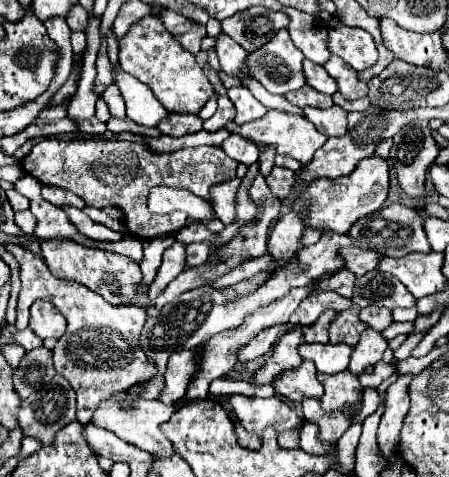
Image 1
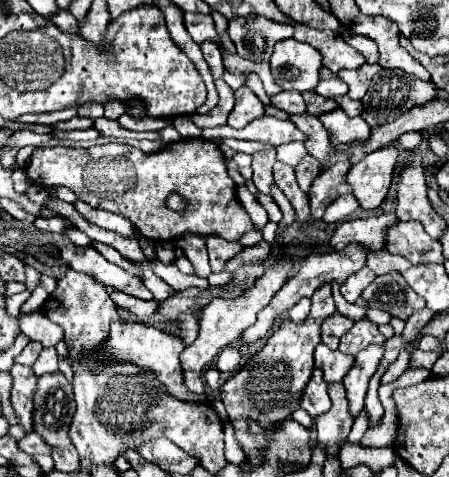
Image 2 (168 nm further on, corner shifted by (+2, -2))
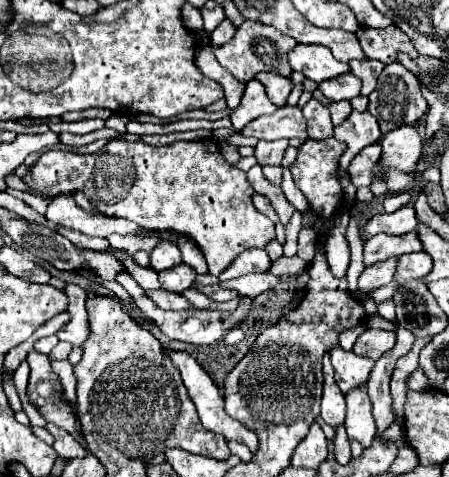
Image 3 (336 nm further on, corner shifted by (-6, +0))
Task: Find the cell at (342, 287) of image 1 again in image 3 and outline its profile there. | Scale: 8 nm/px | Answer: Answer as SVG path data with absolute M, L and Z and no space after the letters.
M388 258L384 262L378 262L376 266L366 268L358 278L358 292L370 294L372 290L388 284L394 278L394 270L396 270L396 258Z

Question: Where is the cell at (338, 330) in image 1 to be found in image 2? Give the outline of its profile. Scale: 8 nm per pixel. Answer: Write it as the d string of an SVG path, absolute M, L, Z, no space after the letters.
M358 320L350 332L346 332L340 340L340 352L356 356L360 350L368 348L370 344L384 344L386 338L378 332L378 326L370 320Z

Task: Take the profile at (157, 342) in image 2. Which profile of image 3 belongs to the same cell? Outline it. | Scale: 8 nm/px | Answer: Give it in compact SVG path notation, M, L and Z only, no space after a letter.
M164 348L164 354L166 354L166 356L174 362L174 366L180 370L180 374L182 374L182 382L184 382L184 386L186 386L186 390L188 390L188 394L190 394L190 398L192 398L196 410L198 410L198 416L200 416L204 428L222 434L226 440L240 440L240 442L244 442L252 452L256 452L256 446L258 446L258 438L256 438L256 434L252 434L252 430L240 426L240 422L228 418L228 414L224 412L224 400L222 400L222 394L220 394L218 386L214 384L214 380L206 374L206 370L204 370L204 368L202 368L202 366L188 354L188 352L176 352L176 350L168 350L168 348Z

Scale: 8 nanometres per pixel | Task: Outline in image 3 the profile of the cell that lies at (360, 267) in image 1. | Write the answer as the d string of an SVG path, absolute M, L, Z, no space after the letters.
M412 252L398 258L394 278L398 282L404 282L408 278L424 278L430 270L432 270L432 258L424 252Z

